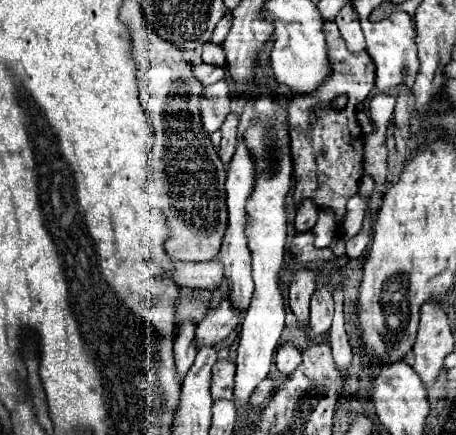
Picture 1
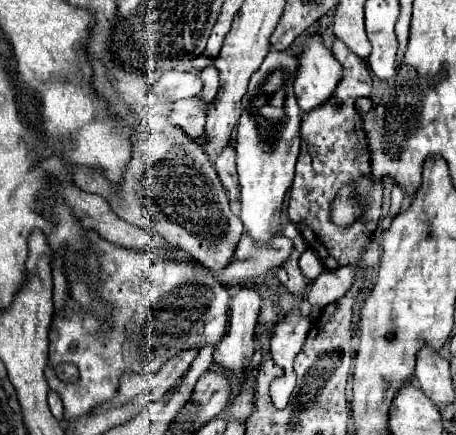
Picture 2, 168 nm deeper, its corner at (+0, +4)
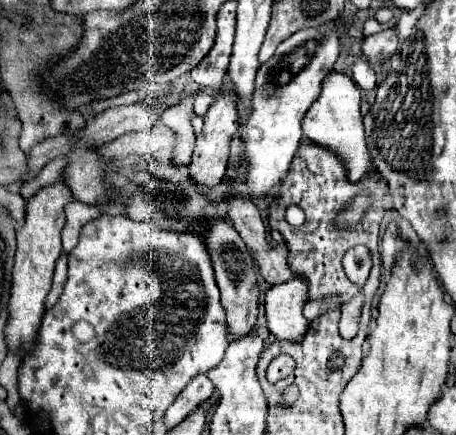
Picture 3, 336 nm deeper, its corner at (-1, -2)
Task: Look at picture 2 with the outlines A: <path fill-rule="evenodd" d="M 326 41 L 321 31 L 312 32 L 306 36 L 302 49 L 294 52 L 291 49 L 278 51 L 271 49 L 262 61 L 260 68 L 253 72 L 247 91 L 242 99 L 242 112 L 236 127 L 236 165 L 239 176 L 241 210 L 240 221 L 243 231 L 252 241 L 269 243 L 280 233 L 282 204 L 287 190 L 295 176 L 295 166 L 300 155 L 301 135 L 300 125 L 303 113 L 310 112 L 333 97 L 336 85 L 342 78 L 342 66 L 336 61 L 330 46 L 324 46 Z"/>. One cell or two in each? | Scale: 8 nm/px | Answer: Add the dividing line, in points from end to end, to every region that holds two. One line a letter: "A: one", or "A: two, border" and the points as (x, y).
A: two, border (297, 52), (292, 89), (298, 107), (303, 112)

